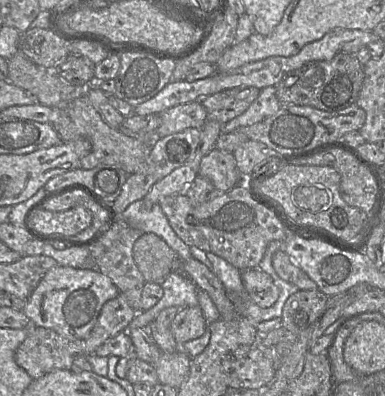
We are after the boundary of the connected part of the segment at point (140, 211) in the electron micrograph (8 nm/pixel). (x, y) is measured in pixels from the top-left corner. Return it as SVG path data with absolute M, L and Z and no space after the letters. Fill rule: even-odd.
M144 198L131 203L118 218L126 221L143 233L154 233L162 238L183 261L192 258L189 246L173 231L158 203L152 204Z

